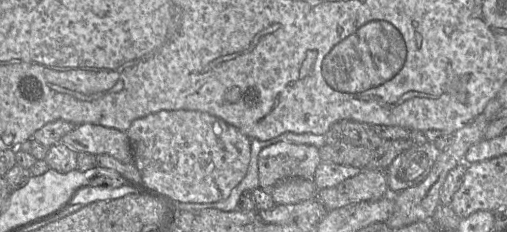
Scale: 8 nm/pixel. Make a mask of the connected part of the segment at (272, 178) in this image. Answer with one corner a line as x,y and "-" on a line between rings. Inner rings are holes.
282,141
270,144
258,156
259,188
270,190
278,182
294,177
313,180
320,162
315,145

